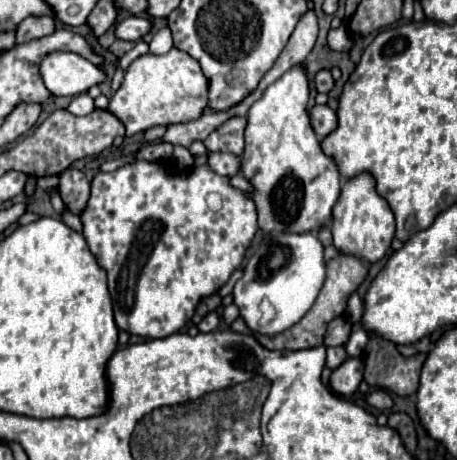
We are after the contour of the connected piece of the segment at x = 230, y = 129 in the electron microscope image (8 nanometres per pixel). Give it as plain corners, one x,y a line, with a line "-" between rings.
233,116
227,122
223,122
217,130
205,138
205,146
209,152
231,152
231,154
243,154
245,142
243,142
243,132
247,126
245,116

